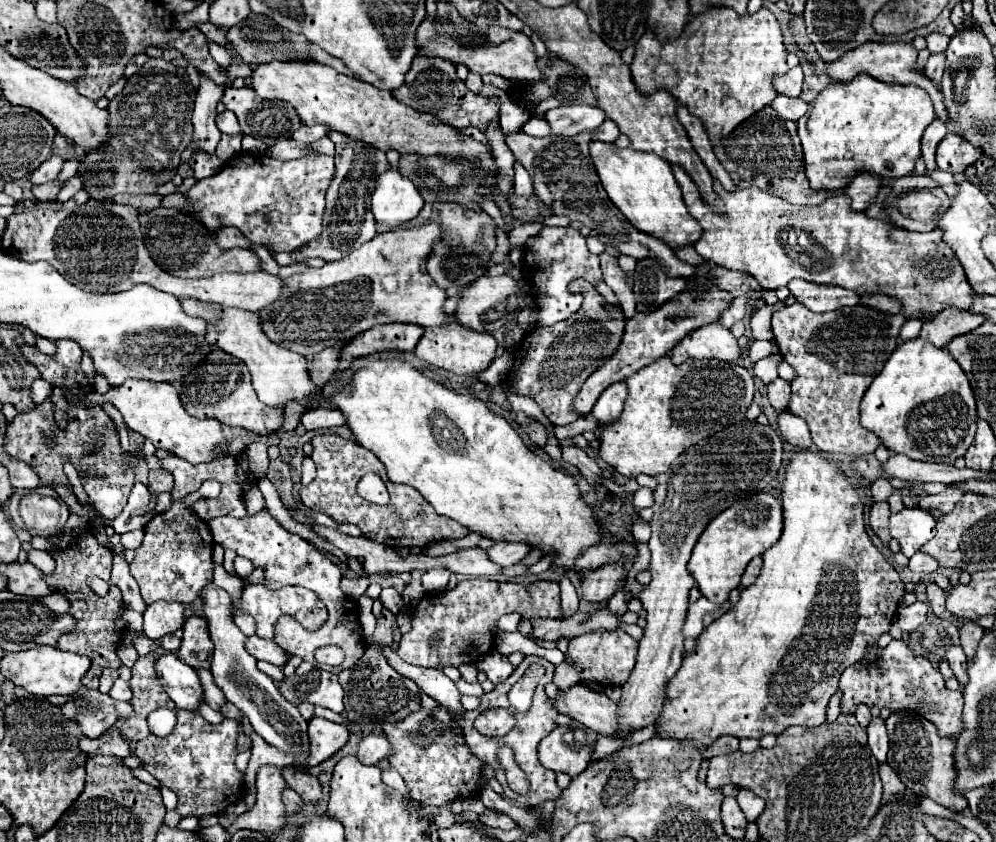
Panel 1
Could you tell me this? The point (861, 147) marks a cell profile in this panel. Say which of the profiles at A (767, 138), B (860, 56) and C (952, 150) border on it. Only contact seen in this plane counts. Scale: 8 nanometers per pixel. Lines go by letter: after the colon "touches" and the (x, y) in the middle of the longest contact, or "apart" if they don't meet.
A: touches (804, 164)
B: touches (892, 83)
C: apart

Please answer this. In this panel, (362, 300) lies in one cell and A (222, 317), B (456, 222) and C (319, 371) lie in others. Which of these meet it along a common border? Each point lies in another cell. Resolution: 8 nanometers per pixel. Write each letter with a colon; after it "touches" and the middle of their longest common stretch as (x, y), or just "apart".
A: touches (277, 344)
B: touches (424, 225)
C: touches (327, 348)

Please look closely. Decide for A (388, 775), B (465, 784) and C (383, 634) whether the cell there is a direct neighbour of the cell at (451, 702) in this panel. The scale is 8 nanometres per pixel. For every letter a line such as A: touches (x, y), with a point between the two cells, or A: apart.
A: apart
B: touches (448, 712)
C: touches (396, 669)

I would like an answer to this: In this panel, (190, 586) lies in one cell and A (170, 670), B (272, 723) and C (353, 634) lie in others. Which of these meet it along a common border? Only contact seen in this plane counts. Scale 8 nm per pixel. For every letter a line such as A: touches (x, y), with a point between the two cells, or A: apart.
A: apart
B: touches (204, 588)
C: touches (210, 532)

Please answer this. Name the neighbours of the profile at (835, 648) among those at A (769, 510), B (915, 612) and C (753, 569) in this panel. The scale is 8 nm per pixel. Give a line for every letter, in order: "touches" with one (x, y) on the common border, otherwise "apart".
A: touches (781, 530)
B: touches (895, 613)
C: touches (759, 574)

